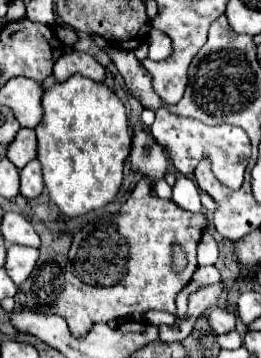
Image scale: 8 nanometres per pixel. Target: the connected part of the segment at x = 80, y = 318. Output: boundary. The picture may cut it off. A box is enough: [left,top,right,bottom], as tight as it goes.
[35,181,207,337]

